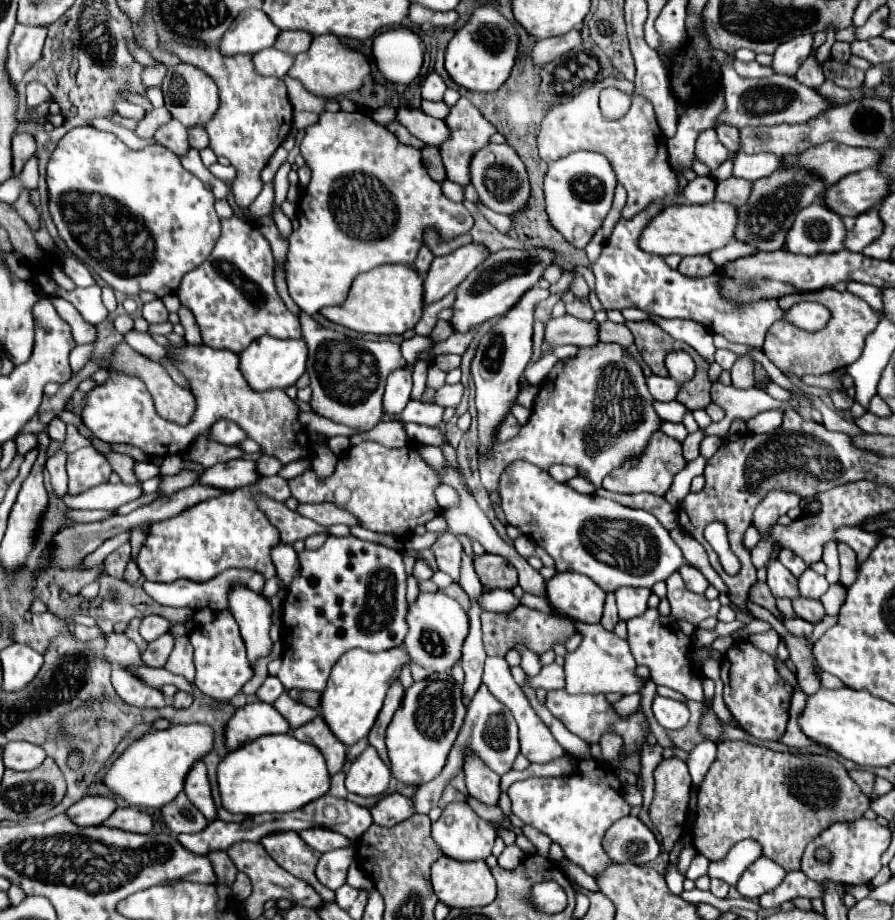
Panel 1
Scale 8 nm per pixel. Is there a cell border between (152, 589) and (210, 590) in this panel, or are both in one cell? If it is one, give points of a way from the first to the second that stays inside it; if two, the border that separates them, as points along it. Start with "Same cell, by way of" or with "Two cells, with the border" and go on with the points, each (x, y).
Same cell, by way of (199, 590)

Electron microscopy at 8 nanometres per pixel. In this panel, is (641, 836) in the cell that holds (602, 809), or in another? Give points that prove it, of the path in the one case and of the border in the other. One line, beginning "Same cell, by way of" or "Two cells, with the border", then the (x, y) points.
Two cells, with the border (612, 862), (602, 846), (604, 834), (613, 823), (630, 814)

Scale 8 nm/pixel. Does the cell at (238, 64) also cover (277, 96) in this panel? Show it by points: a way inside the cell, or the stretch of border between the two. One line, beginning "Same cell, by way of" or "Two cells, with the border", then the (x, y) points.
Same cell, by way of (246, 92)

